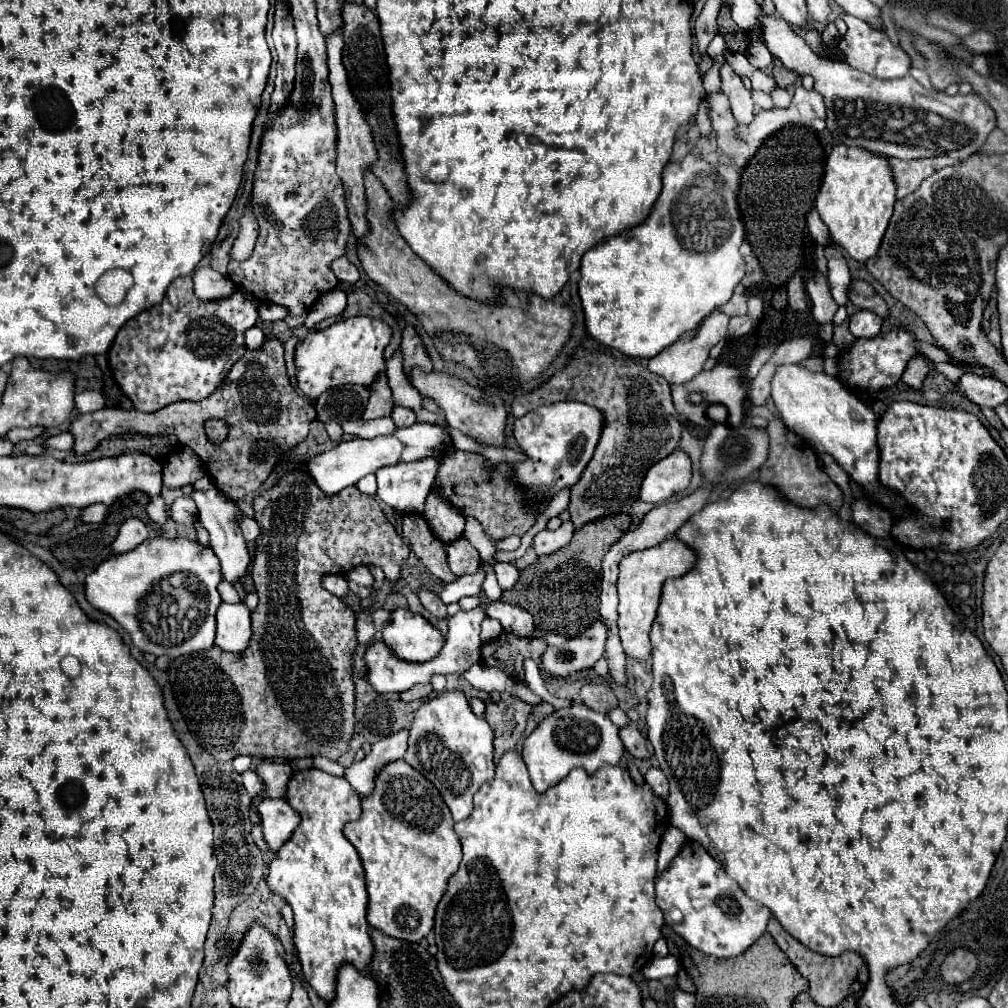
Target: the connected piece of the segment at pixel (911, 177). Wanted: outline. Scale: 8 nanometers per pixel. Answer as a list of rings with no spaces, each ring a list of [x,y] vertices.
[[[937,157],[937,159],[917,159],[917,161],[897,161],[889,159],[891,169],[895,173],[897,183],[897,199],[907,197],[913,193],[923,179],[927,179],[933,171],[945,167],[945,165],[957,165],[961,161],[953,161],[949,157]]]

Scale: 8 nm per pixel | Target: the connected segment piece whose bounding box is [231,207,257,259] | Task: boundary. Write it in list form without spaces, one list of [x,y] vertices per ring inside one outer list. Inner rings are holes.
[[[247,207],[245,215],[241,217],[241,233],[231,249],[231,259],[247,259],[249,253],[253,251],[255,239],[257,239],[257,225],[255,225],[251,207]]]

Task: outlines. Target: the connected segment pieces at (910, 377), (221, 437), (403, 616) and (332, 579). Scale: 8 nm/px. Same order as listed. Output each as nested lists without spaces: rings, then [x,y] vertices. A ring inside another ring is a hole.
[[[913,359],[909,365],[907,365],[907,371],[903,373],[903,379],[905,379],[905,383],[907,385],[911,385],[909,381],[913,381],[913,389],[919,389],[921,387],[921,383],[923,383],[923,379],[927,377],[927,371],[929,371],[929,367],[927,367],[927,361],[925,359]]]
[[[217,419],[215,427],[211,427],[211,429],[209,429],[209,441],[211,441],[213,445],[221,445],[221,443],[227,439],[227,433],[229,433],[229,427],[227,427],[227,423]]]
[[[395,609],[383,625],[383,641],[405,661],[431,661],[445,645],[445,635],[423,615]]]
[[[325,575],[325,577],[321,579],[321,585],[323,585],[323,589],[327,589],[329,593],[333,593],[333,595],[337,595],[337,597],[347,595],[347,591],[349,591],[349,585],[347,585],[347,581],[343,579],[343,575]]]

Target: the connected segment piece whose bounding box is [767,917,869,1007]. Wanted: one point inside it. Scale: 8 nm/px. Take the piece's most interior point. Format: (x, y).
(832, 979)

